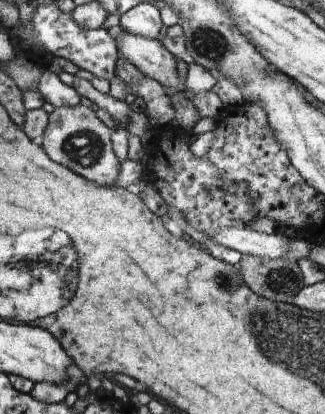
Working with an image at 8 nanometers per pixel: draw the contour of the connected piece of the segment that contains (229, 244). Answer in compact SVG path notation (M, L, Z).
M224 228L218 234L209 236L214 243L238 251L242 255L255 255L261 258L284 258L290 250L293 239L276 232L265 234L251 228Z

